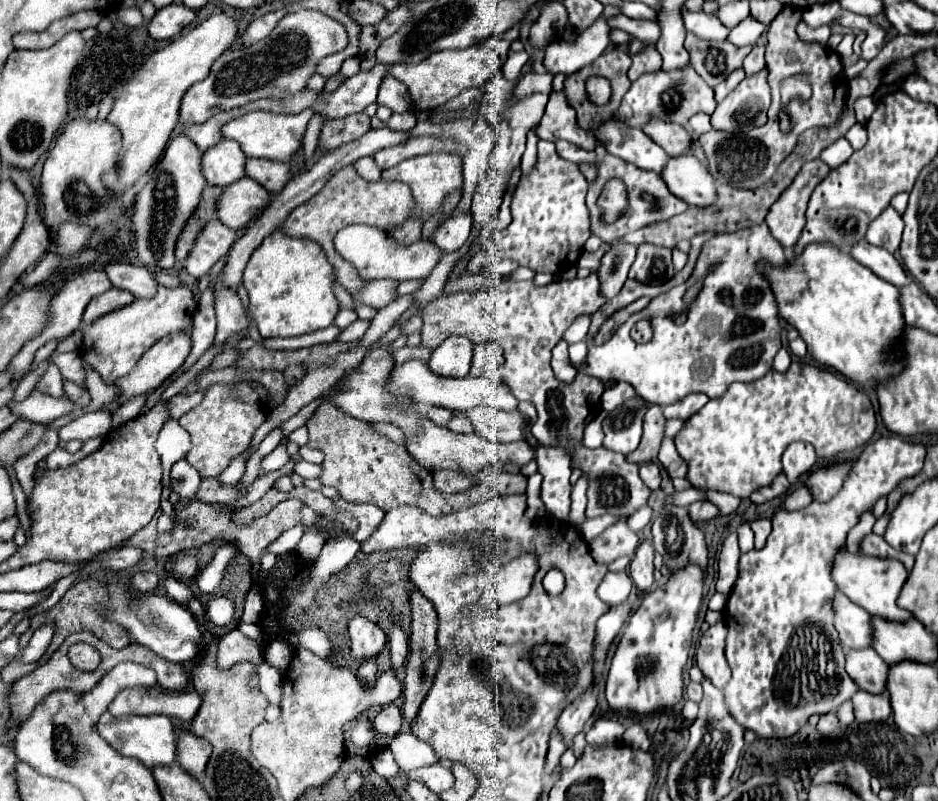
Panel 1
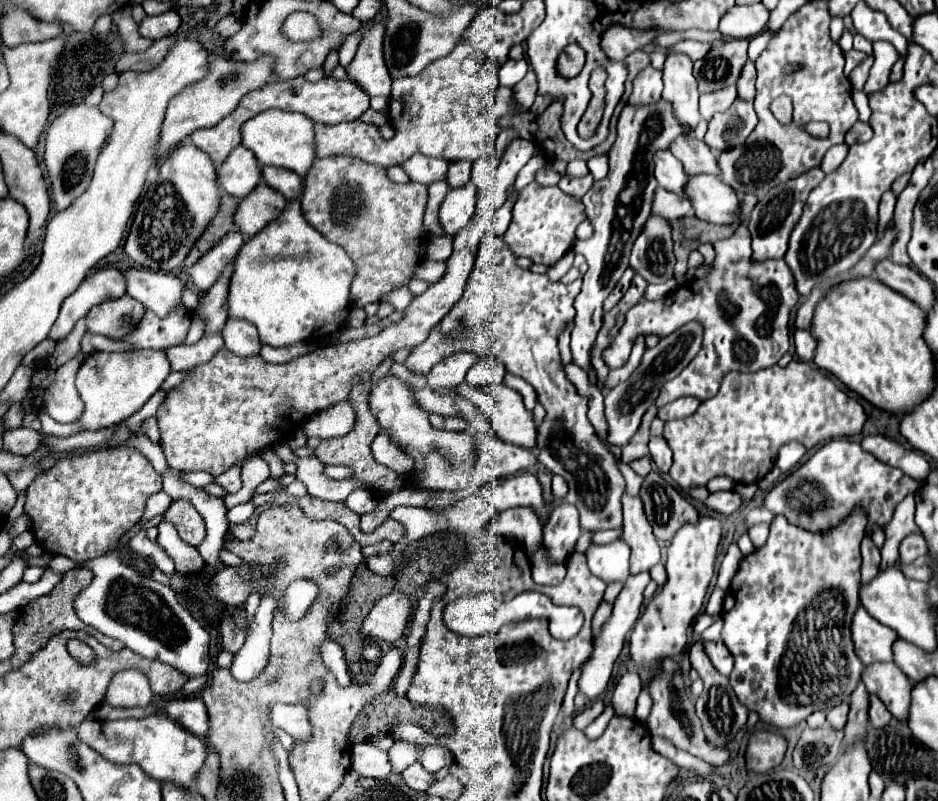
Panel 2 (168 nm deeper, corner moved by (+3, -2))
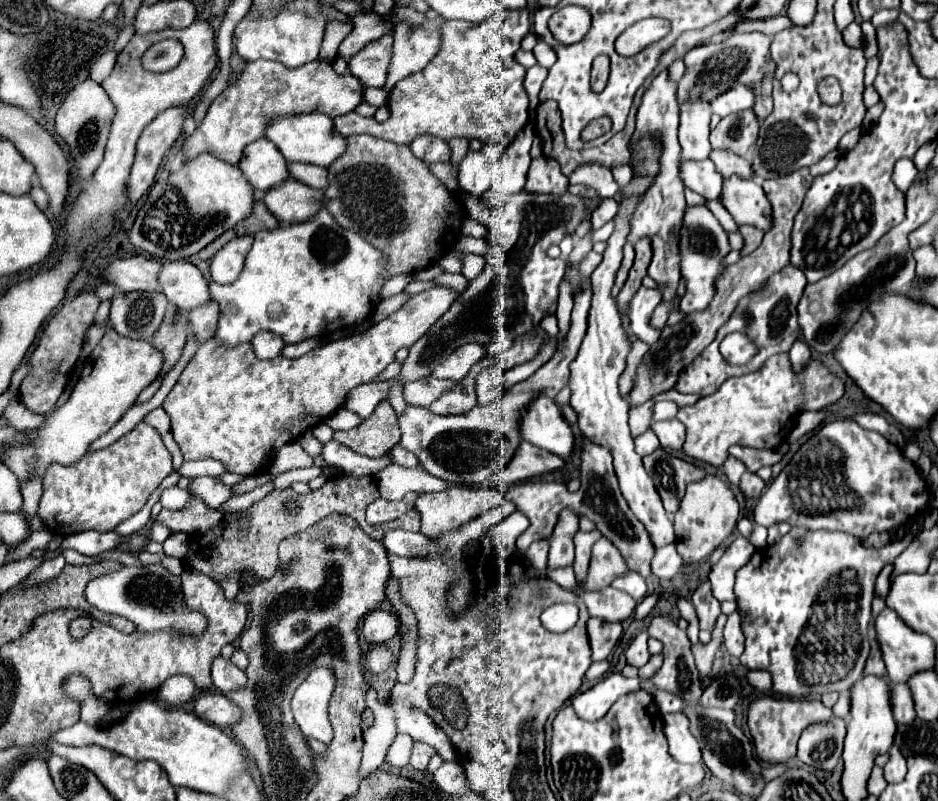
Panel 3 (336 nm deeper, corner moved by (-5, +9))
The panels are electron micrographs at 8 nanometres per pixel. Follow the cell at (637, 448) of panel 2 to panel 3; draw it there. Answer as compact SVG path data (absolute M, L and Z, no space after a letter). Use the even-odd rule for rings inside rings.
M649 400L643 404L643 408L633 408L629 412L629 428L631 428L631 436L641 436L643 432L647 432L647 428L651 428L651 418L653 418L653 406L655 400Z

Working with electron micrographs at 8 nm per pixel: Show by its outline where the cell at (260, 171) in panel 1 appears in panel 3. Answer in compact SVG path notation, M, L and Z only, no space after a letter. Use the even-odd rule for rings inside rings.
M289 162L287 170L291 178L311 186L311 188L325 188L327 186L327 170L313 164L301 164L301 162Z

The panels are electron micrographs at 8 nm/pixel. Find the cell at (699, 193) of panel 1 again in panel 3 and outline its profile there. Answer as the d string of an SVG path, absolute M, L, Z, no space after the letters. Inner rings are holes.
M725 178L719 202L727 208L739 226L751 224L755 228L767 230L771 224L771 204L763 194L761 184L751 178Z

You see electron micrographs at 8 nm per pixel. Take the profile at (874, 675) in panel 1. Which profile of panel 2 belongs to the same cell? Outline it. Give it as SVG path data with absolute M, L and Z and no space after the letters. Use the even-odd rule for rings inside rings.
M879 663L875 667L867 667L861 679L867 685L867 691L879 695L899 721L907 721L911 689L915 687L915 683L907 675L903 675L903 671L895 663Z

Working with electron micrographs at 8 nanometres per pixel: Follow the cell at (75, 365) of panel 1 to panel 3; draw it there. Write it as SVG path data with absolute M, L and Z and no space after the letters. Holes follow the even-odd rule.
M107 330L101 342L95 346L91 356L83 364L81 380L73 388L69 400L55 412L45 416L43 428L25 432L31 446L7 446L5 464L23 482L29 472L43 476L45 468L53 462L73 464L87 452L87 446L109 432L123 414L137 402L137 396L147 388L163 368L163 354L151 346L149 340L127 340L115 330Z

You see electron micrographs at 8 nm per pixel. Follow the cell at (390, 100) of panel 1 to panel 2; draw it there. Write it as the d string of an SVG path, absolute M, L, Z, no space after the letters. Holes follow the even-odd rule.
M377 21L359 43L353 61L345 67L347 79L367 91L369 97L389 97L391 93L391 77L383 61L383 37L385 21Z

